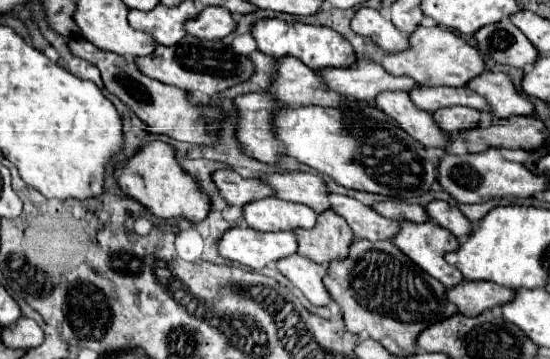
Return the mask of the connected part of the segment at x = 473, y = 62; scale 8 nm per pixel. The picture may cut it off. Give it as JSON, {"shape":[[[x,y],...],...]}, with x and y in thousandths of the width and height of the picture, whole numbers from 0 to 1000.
{"shape":[[[760,75],[756,92],[745,97],[745,136],[738,136],[738,148],[716,148],[702,159],[698,148],[687,148],[680,125],[665,125],[665,142],[669,142],[665,159],[673,159],[676,170],[695,170],[705,203],[745,209],[771,242],[796,242],[796,237],[844,242],[851,237],[851,226],[887,198],[873,142],[855,120],[847,120],[840,103],[833,103],[825,86],[807,75]]]}

